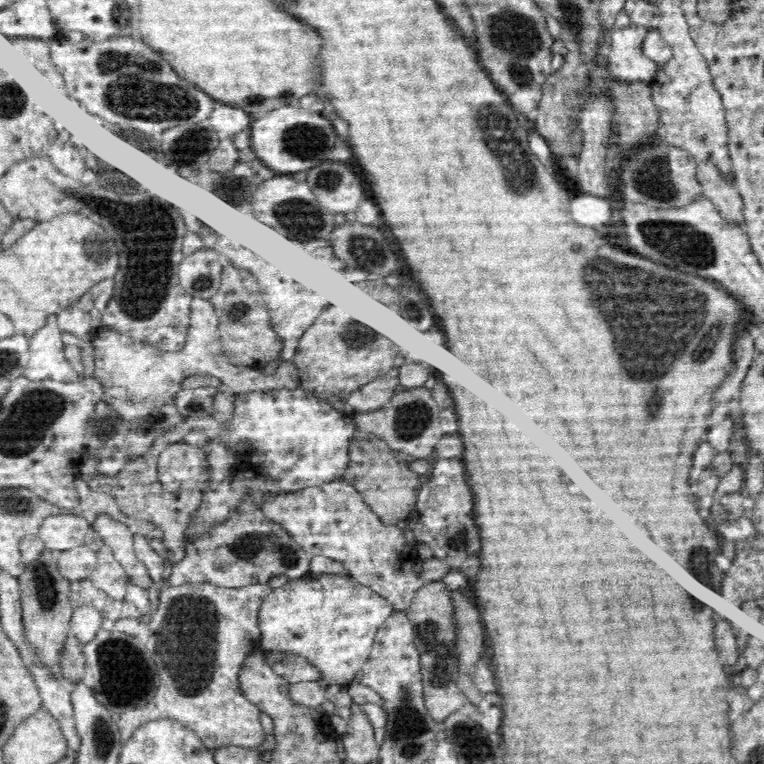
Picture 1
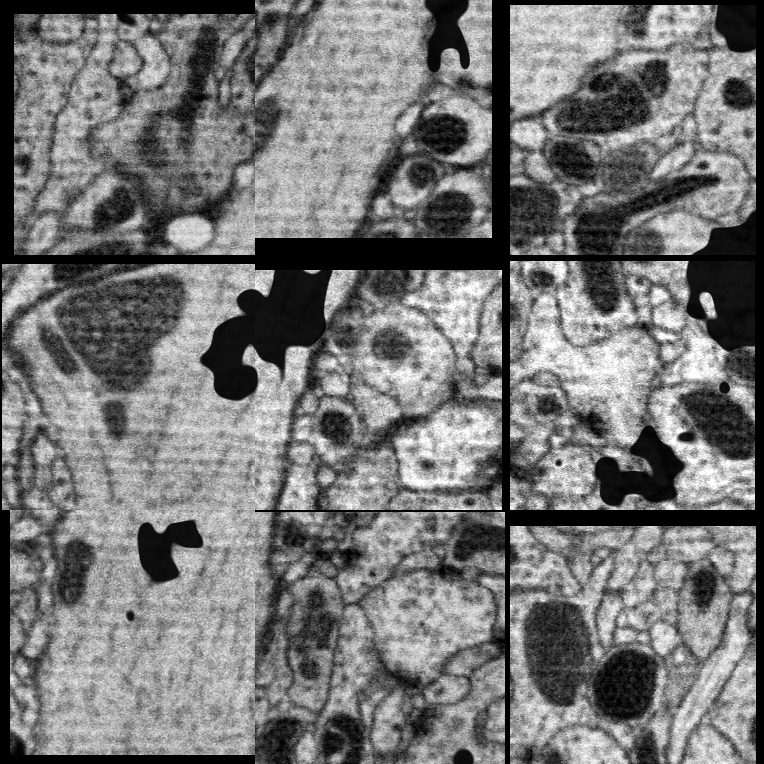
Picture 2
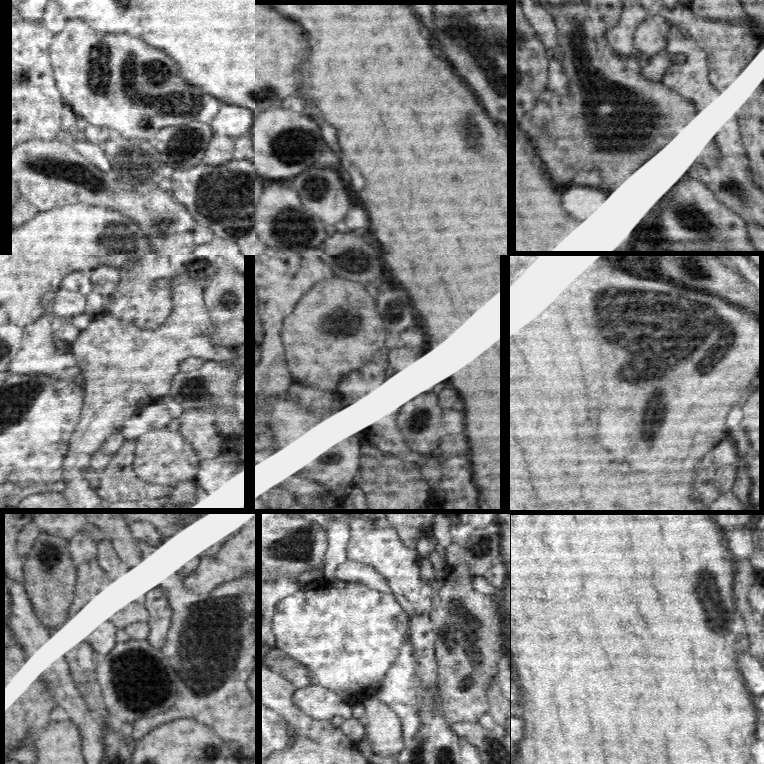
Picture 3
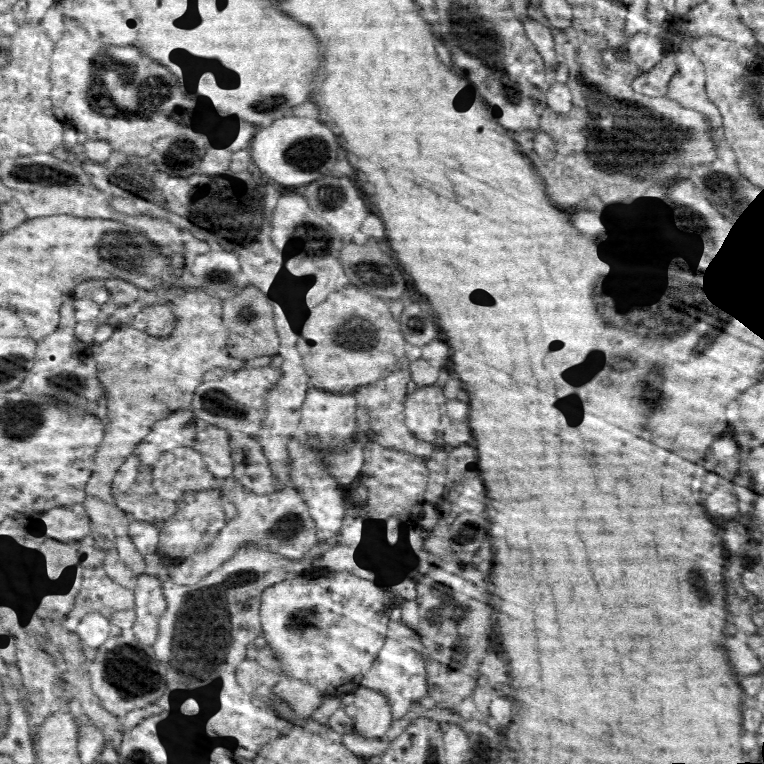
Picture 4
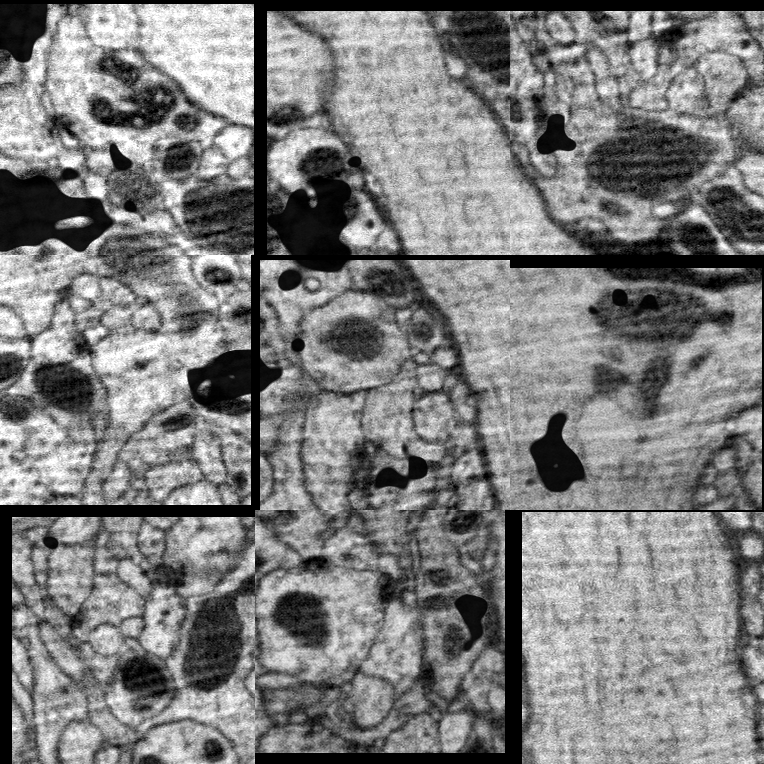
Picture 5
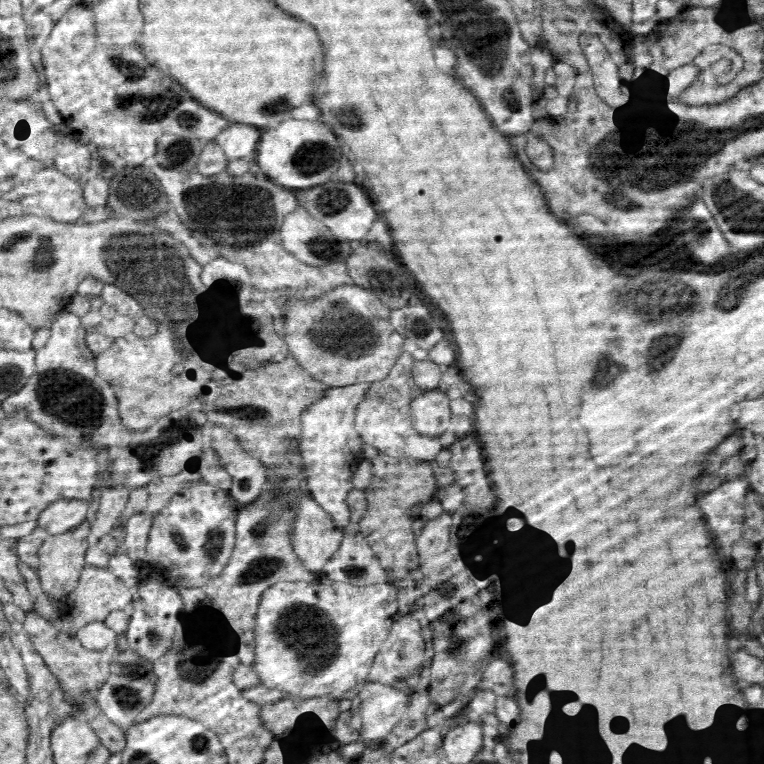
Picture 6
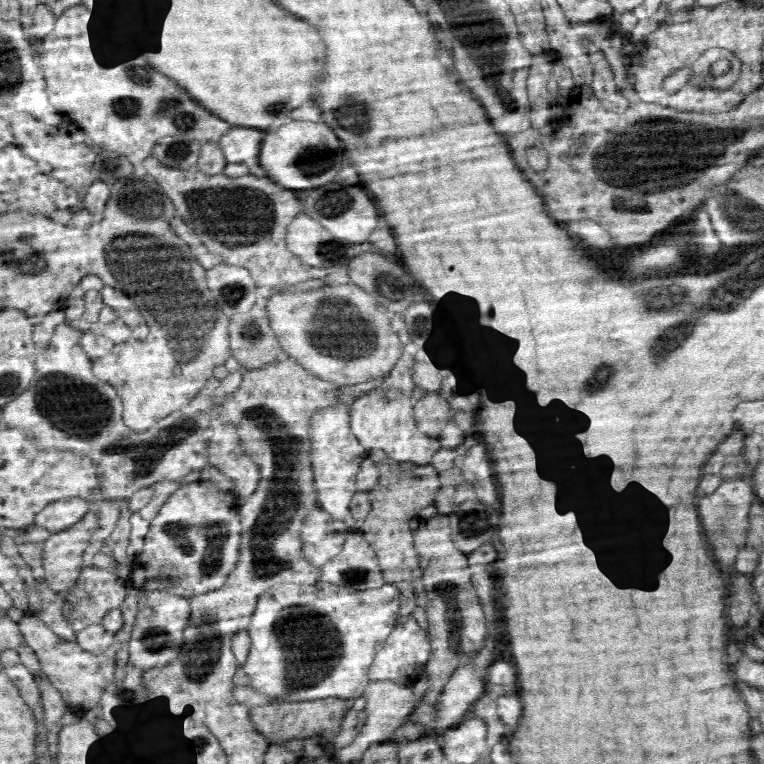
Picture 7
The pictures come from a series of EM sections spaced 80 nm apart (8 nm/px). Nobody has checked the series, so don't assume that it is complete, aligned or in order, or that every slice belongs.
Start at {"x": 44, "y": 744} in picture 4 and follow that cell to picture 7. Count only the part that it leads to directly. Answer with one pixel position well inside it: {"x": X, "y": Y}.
{"x": 80, "y": 746}

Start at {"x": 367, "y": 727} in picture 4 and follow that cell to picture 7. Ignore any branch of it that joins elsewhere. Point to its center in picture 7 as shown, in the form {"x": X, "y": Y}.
{"x": 388, "y": 707}

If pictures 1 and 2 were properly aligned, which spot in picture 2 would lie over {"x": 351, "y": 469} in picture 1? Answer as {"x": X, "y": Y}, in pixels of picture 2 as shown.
{"x": 399, "y": 477}

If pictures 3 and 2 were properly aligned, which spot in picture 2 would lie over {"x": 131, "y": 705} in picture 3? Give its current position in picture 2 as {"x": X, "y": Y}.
{"x": 632, "y": 712}

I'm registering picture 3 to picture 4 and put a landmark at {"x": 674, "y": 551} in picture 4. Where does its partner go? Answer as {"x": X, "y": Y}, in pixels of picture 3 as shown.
{"x": 685, "y": 568}

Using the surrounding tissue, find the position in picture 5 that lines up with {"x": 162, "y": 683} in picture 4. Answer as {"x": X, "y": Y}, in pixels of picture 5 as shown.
{"x": 174, "y": 690}

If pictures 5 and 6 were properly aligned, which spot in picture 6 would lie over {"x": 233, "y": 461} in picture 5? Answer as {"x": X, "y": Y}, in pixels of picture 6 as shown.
{"x": 238, "y": 466}

